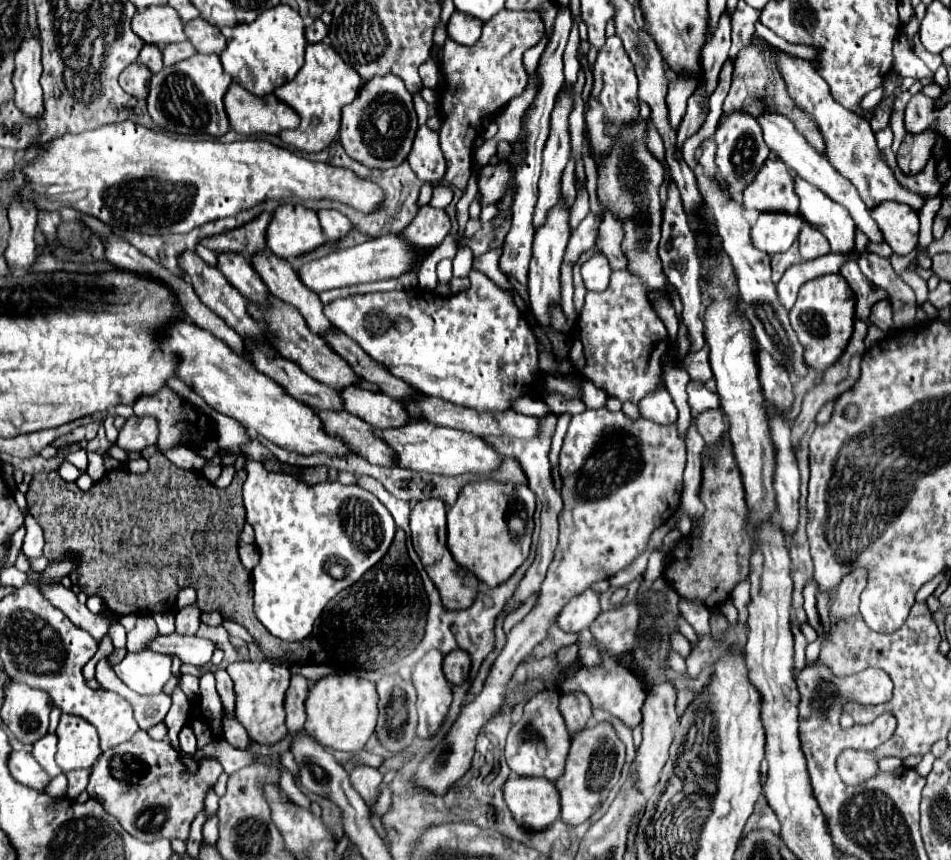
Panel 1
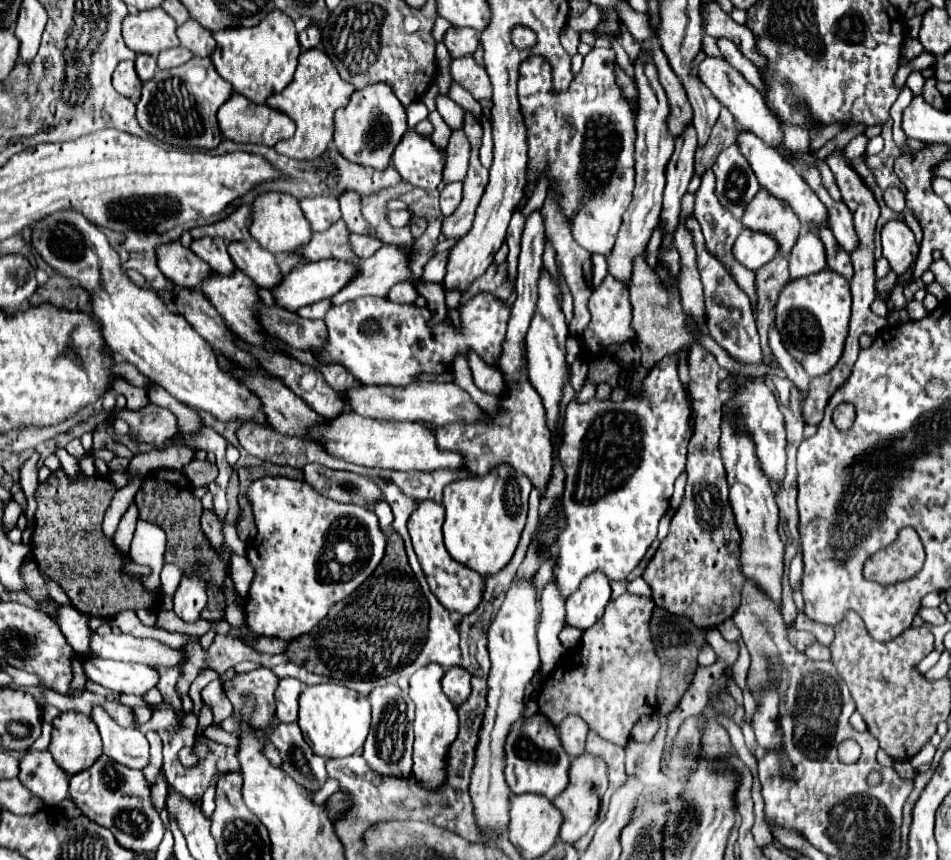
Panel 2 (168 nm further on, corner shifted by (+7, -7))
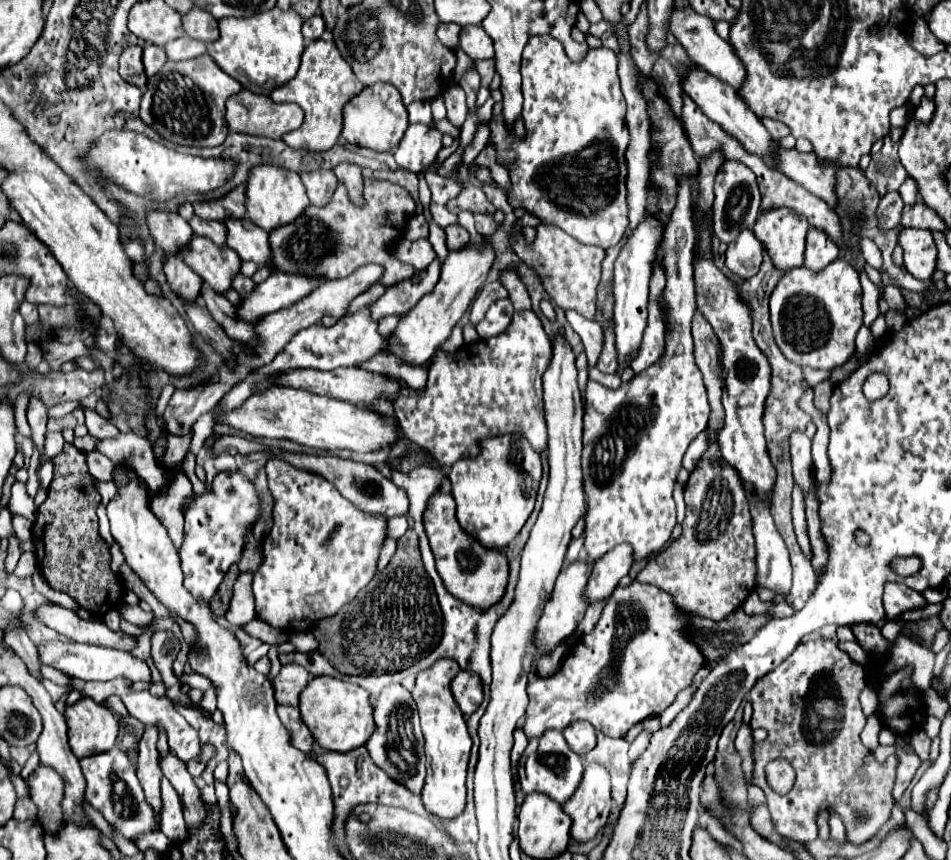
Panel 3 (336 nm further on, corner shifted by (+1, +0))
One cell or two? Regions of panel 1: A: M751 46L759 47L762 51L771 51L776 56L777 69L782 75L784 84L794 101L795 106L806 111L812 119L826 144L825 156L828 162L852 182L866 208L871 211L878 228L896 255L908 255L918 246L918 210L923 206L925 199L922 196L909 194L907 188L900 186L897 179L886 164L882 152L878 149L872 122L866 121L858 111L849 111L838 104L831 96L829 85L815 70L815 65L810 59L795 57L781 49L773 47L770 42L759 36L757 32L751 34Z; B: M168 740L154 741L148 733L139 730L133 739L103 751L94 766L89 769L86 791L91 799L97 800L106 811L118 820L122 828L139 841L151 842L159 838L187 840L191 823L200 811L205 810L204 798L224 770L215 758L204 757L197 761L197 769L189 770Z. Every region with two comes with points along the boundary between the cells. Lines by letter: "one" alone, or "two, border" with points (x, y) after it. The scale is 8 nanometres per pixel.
A: two, border (917, 210), (906, 202), (886, 200), (879, 203), (872, 211)
B: one

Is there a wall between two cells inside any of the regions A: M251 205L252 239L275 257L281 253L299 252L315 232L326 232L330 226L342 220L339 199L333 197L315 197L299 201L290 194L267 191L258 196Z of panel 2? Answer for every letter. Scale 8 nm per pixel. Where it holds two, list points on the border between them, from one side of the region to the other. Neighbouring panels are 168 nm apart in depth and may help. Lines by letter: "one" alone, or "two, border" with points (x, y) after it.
A: two, border (300, 201), (299, 205), (302, 213), (314, 232)

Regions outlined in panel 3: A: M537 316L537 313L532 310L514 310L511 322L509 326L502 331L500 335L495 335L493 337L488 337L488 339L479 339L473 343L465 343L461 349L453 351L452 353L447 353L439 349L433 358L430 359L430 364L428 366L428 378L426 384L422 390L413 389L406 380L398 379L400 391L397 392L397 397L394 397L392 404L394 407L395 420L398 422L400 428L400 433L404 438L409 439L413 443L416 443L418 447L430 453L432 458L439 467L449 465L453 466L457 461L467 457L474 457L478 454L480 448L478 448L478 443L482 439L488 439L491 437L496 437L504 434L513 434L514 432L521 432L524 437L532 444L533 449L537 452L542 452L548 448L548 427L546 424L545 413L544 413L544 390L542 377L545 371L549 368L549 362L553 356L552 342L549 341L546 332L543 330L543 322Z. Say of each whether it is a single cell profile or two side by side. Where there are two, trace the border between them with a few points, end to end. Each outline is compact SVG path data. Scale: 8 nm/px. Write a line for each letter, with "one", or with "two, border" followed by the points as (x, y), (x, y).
A: one

